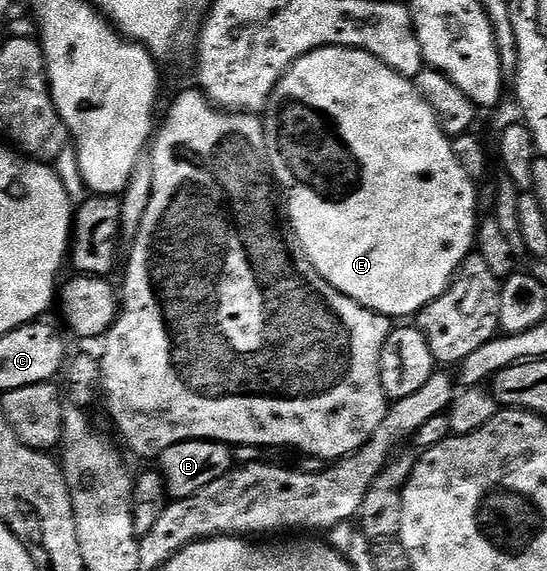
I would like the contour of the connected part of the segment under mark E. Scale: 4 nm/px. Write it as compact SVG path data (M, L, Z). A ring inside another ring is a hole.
M348 46L317 48L298 58L281 76L267 102L263 127L271 171L275 174L276 183L285 191L285 209L291 228L313 268L317 268L317 272L321 272L321 276L325 276L325 280L329 280L333 288L352 298L357 304L392 320L407 320L410 319L407 318L410 314L411 317L418 315L420 310L437 300L437 296L445 293L451 279L458 274L460 264L475 246L479 208L477 186L465 172L465 168L457 164L457 156L453 156L451 147L452 139L443 133L433 108L419 95L412 79L402 78L384 62L364 50L354 50Z

